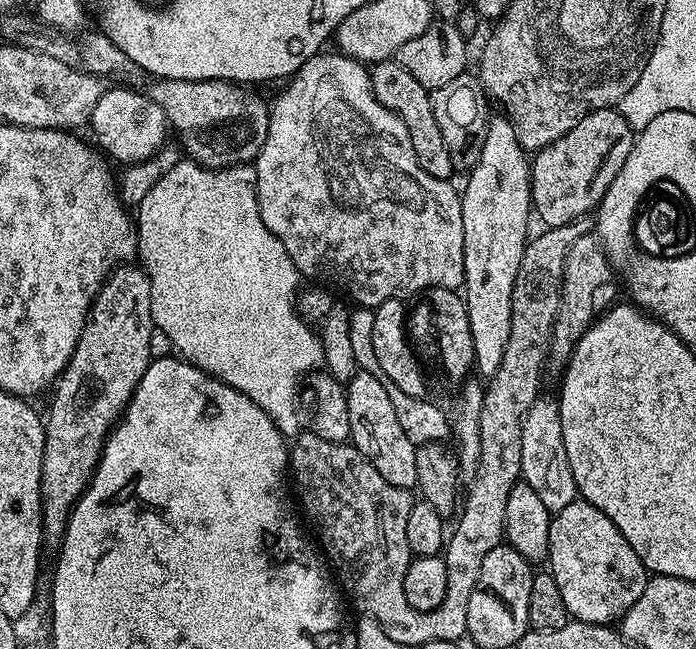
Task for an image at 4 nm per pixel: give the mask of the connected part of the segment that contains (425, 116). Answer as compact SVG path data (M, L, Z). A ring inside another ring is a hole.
M394 58L371 65L370 75L374 98L378 98L382 106L389 108L398 118L402 118L410 134L410 142L414 142L414 154L422 170L426 170L426 174L434 174L434 178L439 180L451 181L454 169L450 150L446 150L446 142L442 142L442 130L438 126L438 118L434 118L429 89L424 88L422 82L418 82L418 78L414 78L414 74L410 74L410 70L403 68Z

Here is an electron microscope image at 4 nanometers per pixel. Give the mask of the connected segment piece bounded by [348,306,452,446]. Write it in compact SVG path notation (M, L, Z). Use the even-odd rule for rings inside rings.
M363 306L357 307L348 317L350 322L350 343L354 350L354 364L357 369L374 374L378 382L382 382L386 395L390 398L390 403L394 406L394 414L398 414L398 422L402 430L406 430L406 438L414 445L439 444L447 441L452 434L452 425L447 411L444 412L436 404L431 404L428 398L410 398L410 394L398 390L397 384L378 366L378 357L374 355L374 311Z

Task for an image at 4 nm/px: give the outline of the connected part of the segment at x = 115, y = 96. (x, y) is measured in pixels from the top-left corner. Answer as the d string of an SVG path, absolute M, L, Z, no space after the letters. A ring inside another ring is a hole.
M120 86L124 88L109 87L98 98L98 106L94 106L94 114L90 121L95 147L105 157L114 159L120 166L137 164L148 160L159 148L163 148L166 137L169 135L168 120L164 117L162 106L154 102L143 91L135 92L135 87Z

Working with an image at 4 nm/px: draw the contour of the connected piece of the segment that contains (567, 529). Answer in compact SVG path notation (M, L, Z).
M582 498L554 513L546 564L558 582L569 617L583 624L615 625L642 598L650 579L648 569L634 554L634 546L622 538L618 526L598 506Z

